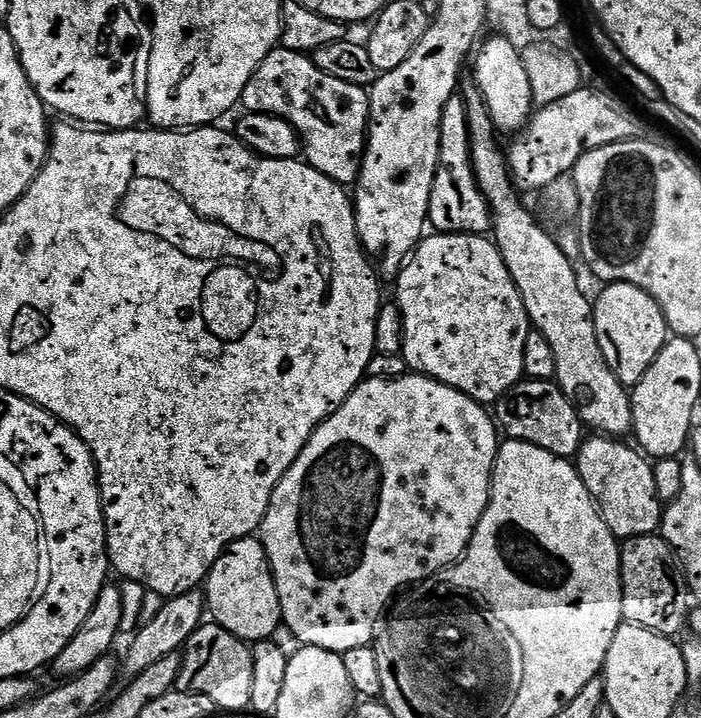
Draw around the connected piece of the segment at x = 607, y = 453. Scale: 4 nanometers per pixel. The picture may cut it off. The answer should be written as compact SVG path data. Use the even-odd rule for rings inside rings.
M592 434L581 444L574 457L578 474L586 490L590 490L600 517L621 542L635 536L653 535L662 519L662 502L654 486L654 467L643 452L631 443L624 443L628 442L615 436Z

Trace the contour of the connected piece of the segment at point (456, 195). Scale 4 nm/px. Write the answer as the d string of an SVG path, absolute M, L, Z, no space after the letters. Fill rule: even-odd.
M454 95L442 111L440 164L430 194L428 224L440 234L484 234L492 227L492 211L476 181L468 141L468 115L464 101Z

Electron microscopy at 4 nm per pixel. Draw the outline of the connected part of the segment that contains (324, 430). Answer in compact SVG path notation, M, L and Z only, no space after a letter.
M409 374L397 380L361 380L344 405L316 427L302 454L298 454L290 470L286 470L270 498L270 506L258 529L258 538L264 544L278 590L283 627L288 627L300 639L299 643L309 648L343 654L358 646L371 645L377 625L376 613L381 611L380 604L384 603L389 593L396 596L409 586L418 585L451 564L457 564L464 557L464 551L468 549L468 543L472 541L474 530L492 497L492 471L496 469L498 451L496 432L498 436L498 425L485 405L471 400L457 388L431 380L428 376Z

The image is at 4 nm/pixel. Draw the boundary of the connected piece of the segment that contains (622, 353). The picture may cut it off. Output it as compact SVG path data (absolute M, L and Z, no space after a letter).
M609 283L605 288L600 297L595 297L592 309L598 346L602 346L602 354L618 379L625 386L634 386L668 343L668 323L658 302L638 286Z

